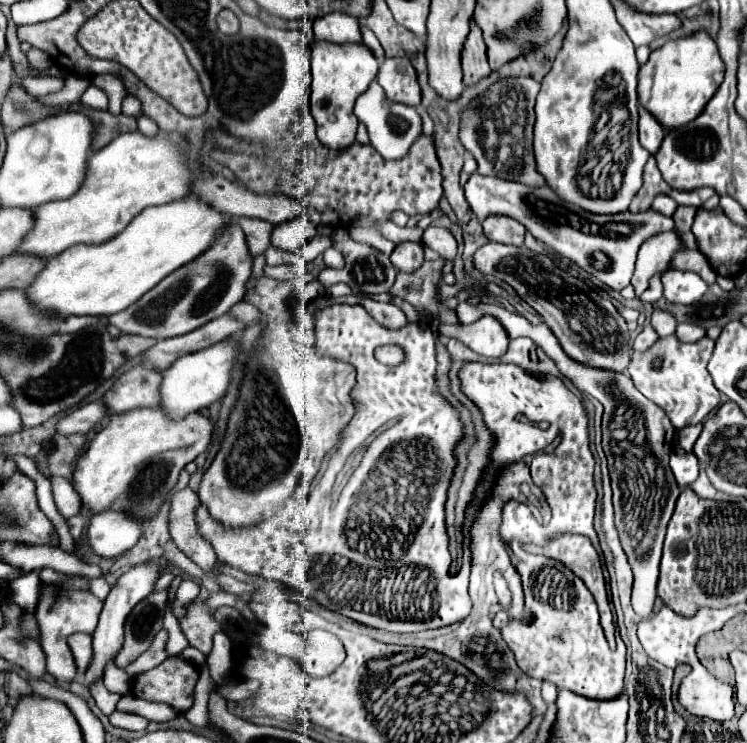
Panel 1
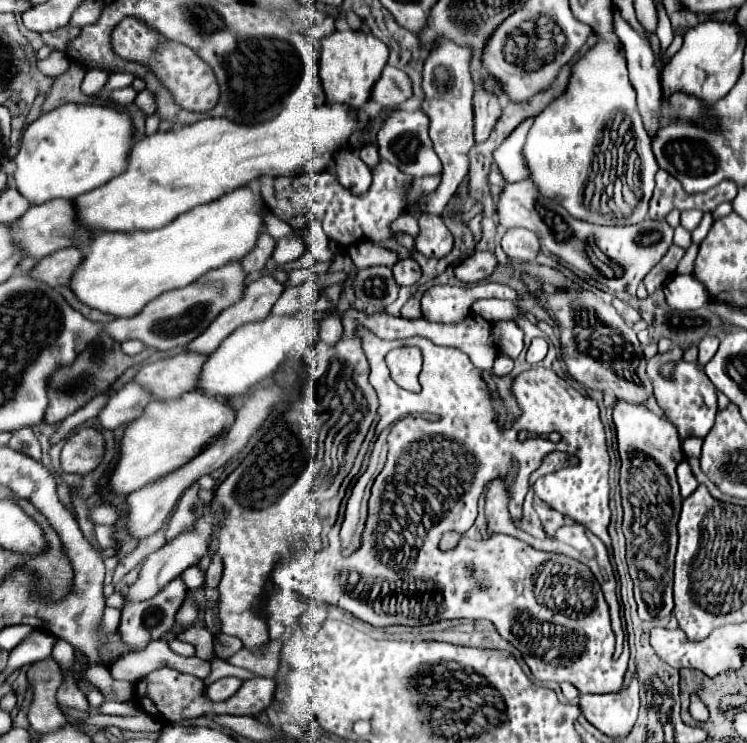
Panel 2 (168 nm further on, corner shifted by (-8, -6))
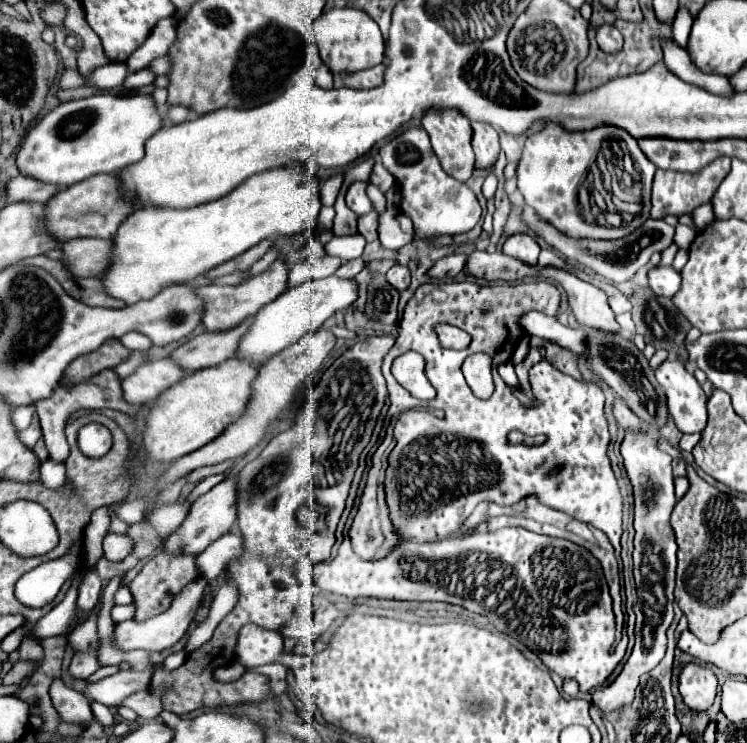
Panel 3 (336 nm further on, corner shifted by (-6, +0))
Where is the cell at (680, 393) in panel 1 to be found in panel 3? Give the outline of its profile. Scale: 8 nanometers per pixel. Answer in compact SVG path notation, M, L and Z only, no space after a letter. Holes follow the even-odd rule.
M664 360L656 370L656 380L664 388L668 410L680 432L702 432L706 428L706 402L702 386L680 360Z

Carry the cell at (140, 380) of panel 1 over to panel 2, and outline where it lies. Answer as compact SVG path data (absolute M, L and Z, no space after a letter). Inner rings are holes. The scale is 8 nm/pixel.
M180 352L172 358L164 358L146 364L136 374L136 382L152 392L156 400L178 398L198 384L198 372L208 356L198 356L194 352Z

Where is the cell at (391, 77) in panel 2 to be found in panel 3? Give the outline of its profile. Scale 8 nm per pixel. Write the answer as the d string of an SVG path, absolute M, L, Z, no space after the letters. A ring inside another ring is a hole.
M386 62L368 68L368 70L360 70L360 74L348 74L344 76L344 84L348 88L354 90L370 90L370 88L378 88L384 84L384 72L386 72Z

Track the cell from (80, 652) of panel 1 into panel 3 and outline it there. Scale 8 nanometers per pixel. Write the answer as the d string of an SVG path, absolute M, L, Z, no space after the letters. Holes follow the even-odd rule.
M92 702L90 706L92 706L92 712L94 712L94 718L96 718L96 720L100 720L104 726L110 726L110 724L112 724L110 710L108 710L104 704L100 704L100 702Z

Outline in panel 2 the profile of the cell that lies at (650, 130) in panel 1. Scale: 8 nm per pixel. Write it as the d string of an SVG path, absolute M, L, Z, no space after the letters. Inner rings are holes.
M612 4L612 10L614 10L614 32L616 36L620 38L620 42L624 44L624 50L626 50L626 66L628 66L628 74L630 74L630 84L634 86L636 90L636 100L638 100L638 110L642 114L642 120L644 120L644 128L650 136L654 136L654 132L658 130L660 122L658 122L658 100L660 100L660 80L658 80L658 68L654 66L656 62L656 56L648 44L648 40L640 34L640 32L634 32L634 28L630 28L630 24L626 24L626 20L622 20L620 12L614 8Z

